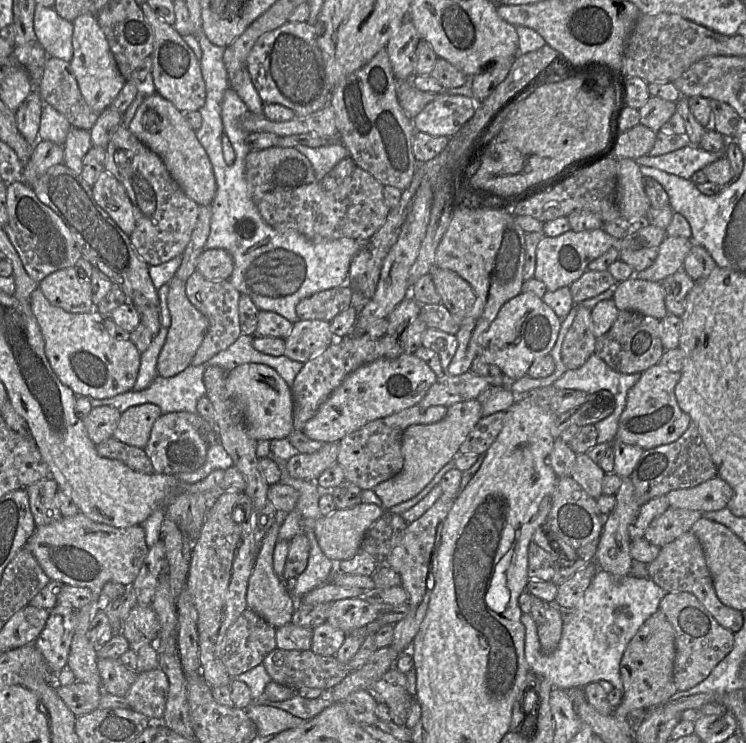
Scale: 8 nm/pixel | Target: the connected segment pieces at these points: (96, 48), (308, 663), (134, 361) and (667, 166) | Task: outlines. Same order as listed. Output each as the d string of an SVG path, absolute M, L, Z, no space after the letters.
M86 13L77 17L72 23L73 57L70 61L70 66L86 103L94 112L101 113L110 107L127 80L118 69L96 15L94 13Z
M368 634L358 652L349 663L341 663L336 656L325 656L311 650L284 650L275 648L263 660L262 665L272 679L272 682L292 688L295 691L309 688L330 689L342 681L352 670L362 666L378 649L374 643L374 634Z
M39 287L31 294L30 305L43 335L45 354L53 372L76 396L101 400L133 390L141 353L130 340L113 338L96 309L90 313L68 313L51 305Z
M686 145L676 151L660 156L644 155L635 161L640 166L654 167L669 174L690 179L692 175L708 164L725 157L724 151L708 152L700 146Z

